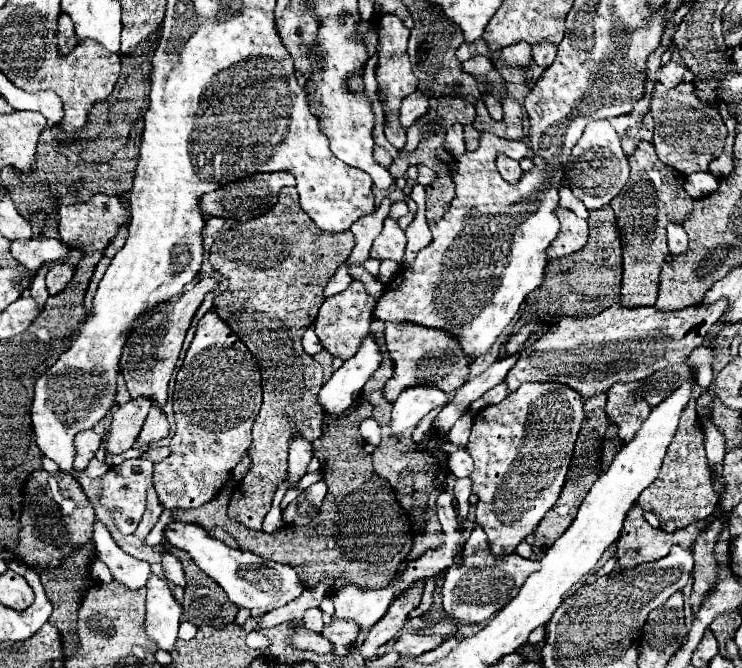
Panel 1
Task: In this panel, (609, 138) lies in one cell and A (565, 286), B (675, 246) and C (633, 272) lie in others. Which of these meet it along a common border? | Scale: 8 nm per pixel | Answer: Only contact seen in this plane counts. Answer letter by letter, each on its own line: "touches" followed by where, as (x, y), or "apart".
A: touches (598, 209)
B: apart
C: touches (626, 182)

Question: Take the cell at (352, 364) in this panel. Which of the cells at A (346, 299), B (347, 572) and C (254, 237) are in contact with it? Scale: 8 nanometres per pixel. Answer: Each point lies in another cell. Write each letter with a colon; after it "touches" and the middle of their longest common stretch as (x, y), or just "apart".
A: touches (358, 346)
B: touches (343, 411)
C: touches (320, 400)

